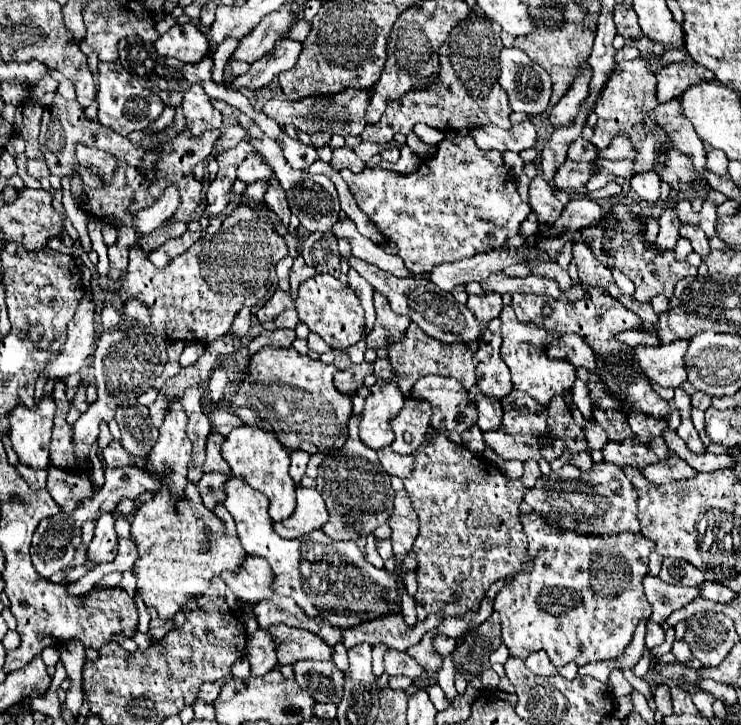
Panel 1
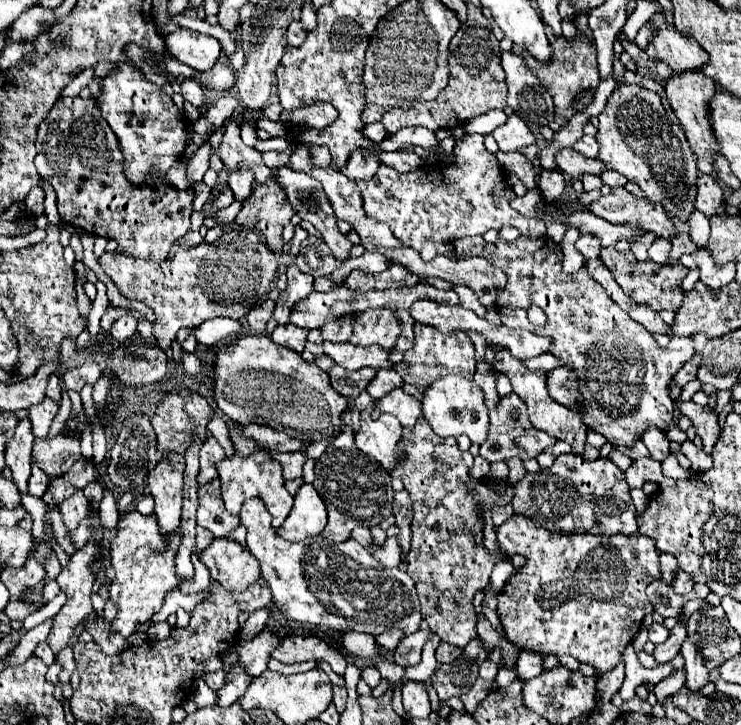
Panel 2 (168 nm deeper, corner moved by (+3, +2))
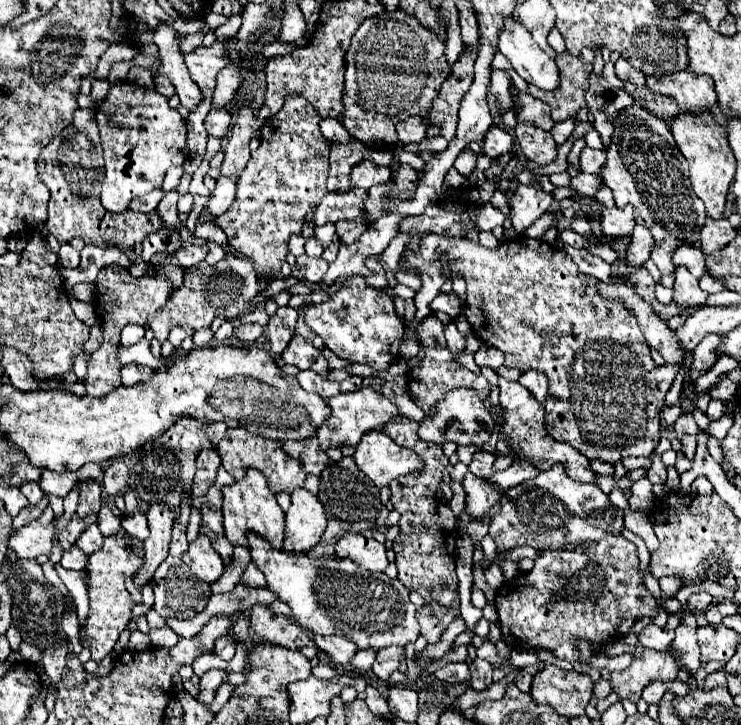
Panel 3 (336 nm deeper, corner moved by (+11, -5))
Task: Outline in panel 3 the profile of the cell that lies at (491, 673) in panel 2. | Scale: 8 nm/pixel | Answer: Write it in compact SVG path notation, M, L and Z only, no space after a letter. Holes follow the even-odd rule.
M474 658L470 662L470 674L472 674L472 688L474 690L486 690L492 684L492 664L482 658Z

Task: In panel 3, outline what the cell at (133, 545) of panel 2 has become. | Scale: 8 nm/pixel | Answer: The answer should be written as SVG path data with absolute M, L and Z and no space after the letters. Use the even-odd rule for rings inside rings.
M120 528L116 534L104 538L104 546L94 552L88 558L88 594L90 594L90 616L86 620L84 630L80 632L82 646L92 650L92 660L100 662L106 654L112 652L120 632L126 628L126 624L132 618L132 608L134 600L130 592L126 590L124 582L134 580L136 570L138 570L138 556L128 544L128 536L124 528Z

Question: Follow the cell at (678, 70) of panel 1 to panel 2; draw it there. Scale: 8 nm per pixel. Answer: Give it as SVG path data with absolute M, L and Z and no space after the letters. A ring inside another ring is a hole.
M694 71L694 73L680 73L680 75L674 73L666 81L664 89L666 89L668 101L670 101L676 117L678 117L684 133L686 133L686 139L698 157L700 173L716 179L718 173L714 169L714 157L720 155L720 145L716 145L716 137L712 137L712 123L708 121L708 101L712 101L712 97L716 95L718 85L708 75L704 75L702 71Z

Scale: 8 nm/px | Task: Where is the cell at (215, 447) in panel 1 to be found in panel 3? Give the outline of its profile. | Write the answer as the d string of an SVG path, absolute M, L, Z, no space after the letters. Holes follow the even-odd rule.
M214 448L200 452L198 458L196 458L196 466L198 466L198 472L194 476L192 496L200 498L208 492L210 484L214 484L214 480L216 480L216 472L218 472L218 466L220 466L220 454Z

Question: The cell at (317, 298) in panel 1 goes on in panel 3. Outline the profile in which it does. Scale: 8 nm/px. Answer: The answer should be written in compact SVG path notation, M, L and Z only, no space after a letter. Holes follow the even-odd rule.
M242 324L234 330L236 338L242 340L244 344L254 344L254 340L264 332L264 328L260 324Z

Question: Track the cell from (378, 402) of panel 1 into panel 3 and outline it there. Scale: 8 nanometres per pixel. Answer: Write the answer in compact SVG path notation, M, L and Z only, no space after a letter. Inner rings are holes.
M370 430L356 446L354 460L358 468L378 486L388 486L398 476L422 468L416 452L398 446L386 432Z

